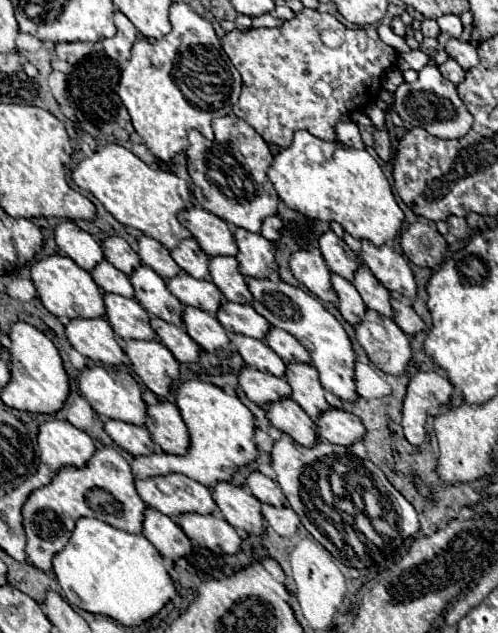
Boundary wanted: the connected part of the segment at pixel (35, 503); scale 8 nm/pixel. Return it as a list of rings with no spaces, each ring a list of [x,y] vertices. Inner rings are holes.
[[[102,447],[82,469],[64,467],[58,471],[54,481],[42,489],[36,489],[24,503],[24,529],[26,529],[26,553],[34,567],[44,573],[52,571],[52,557],[60,553],[80,517],[100,519],[116,529],[128,533],[140,533],[144,521],[146,503],[140,499],[134,487],[134,475],[130,463],[114,449]]]

